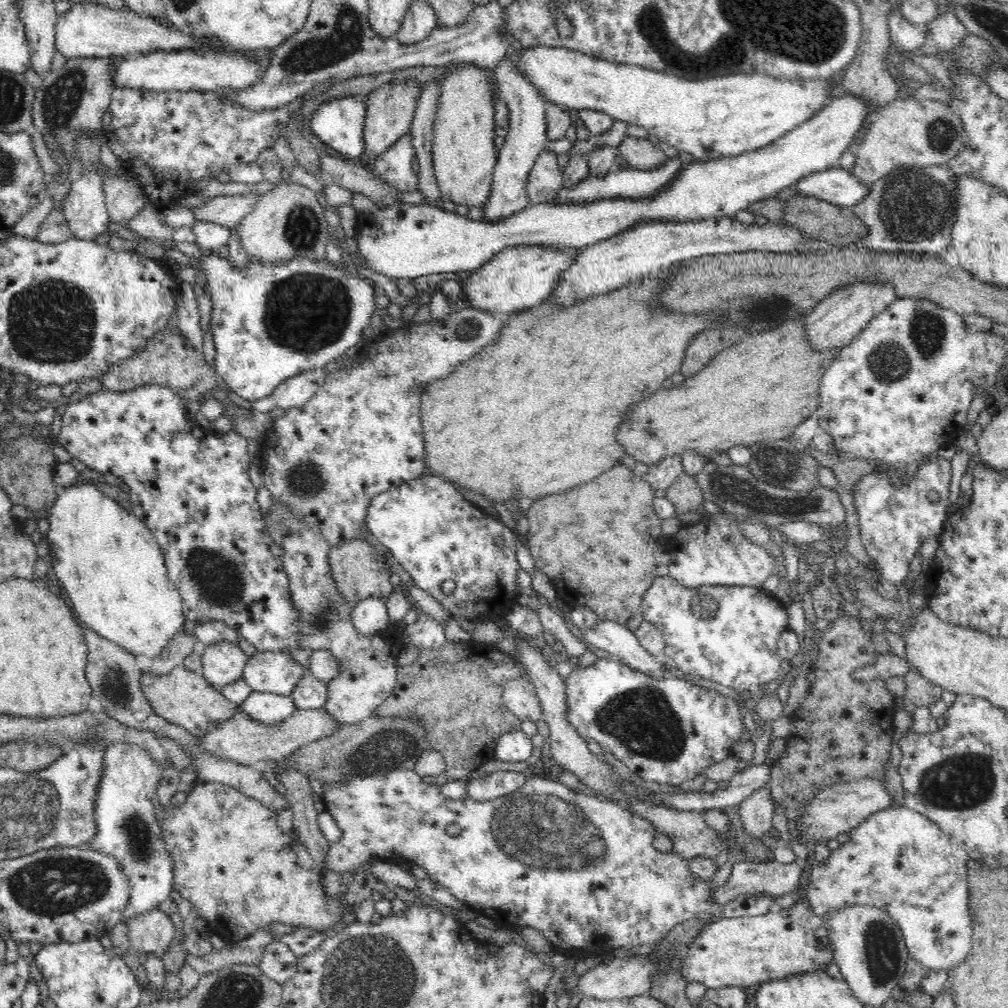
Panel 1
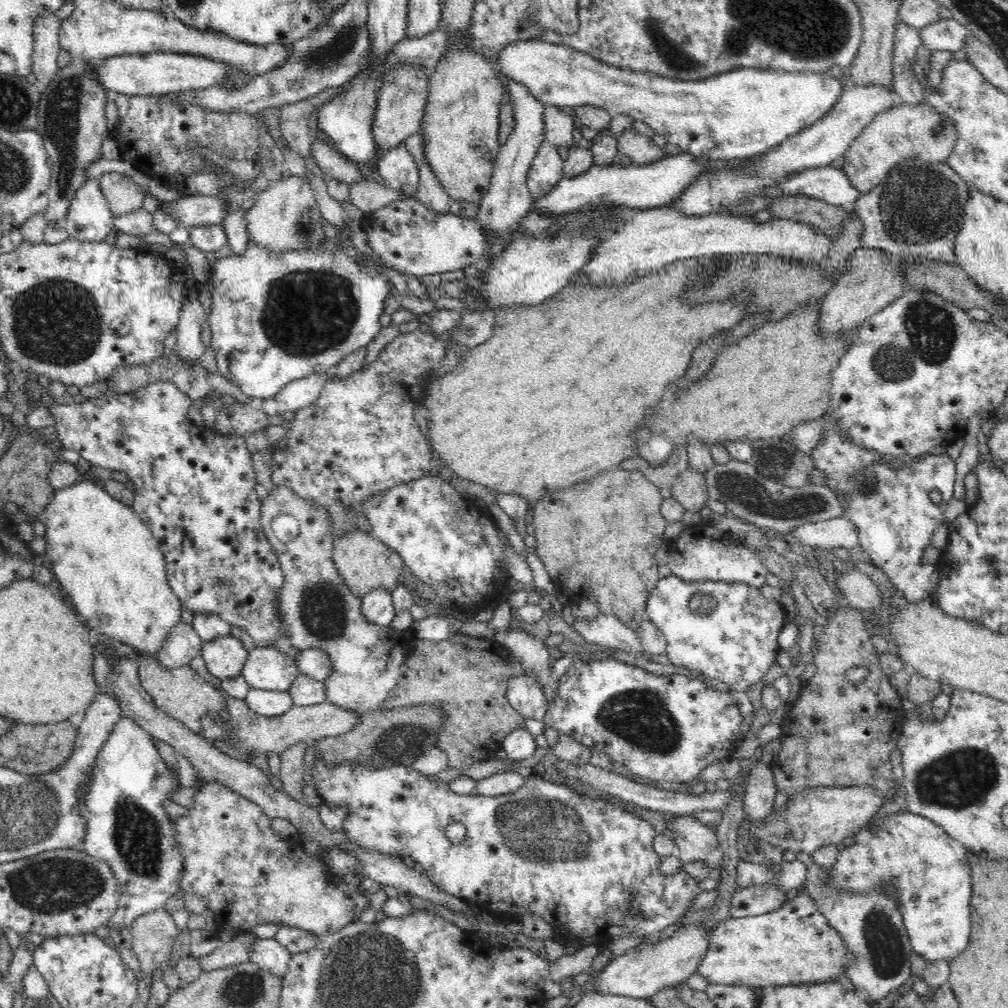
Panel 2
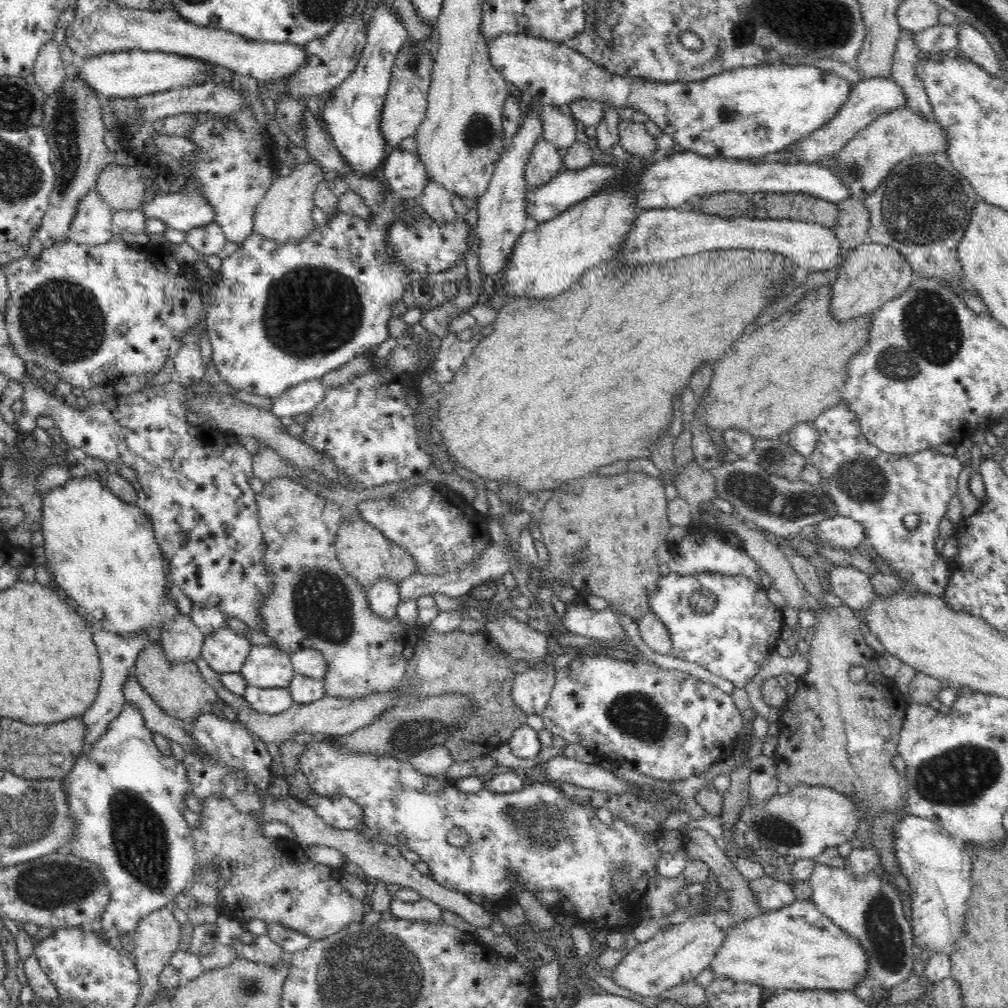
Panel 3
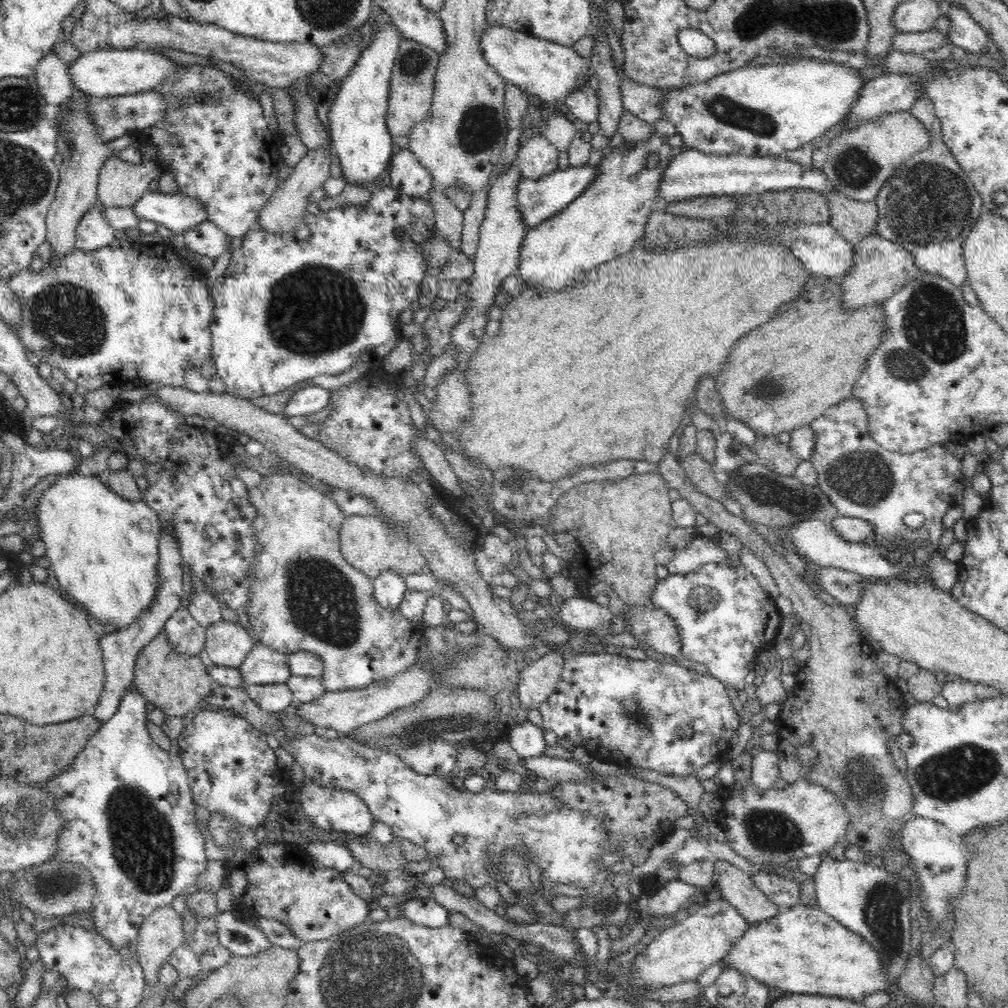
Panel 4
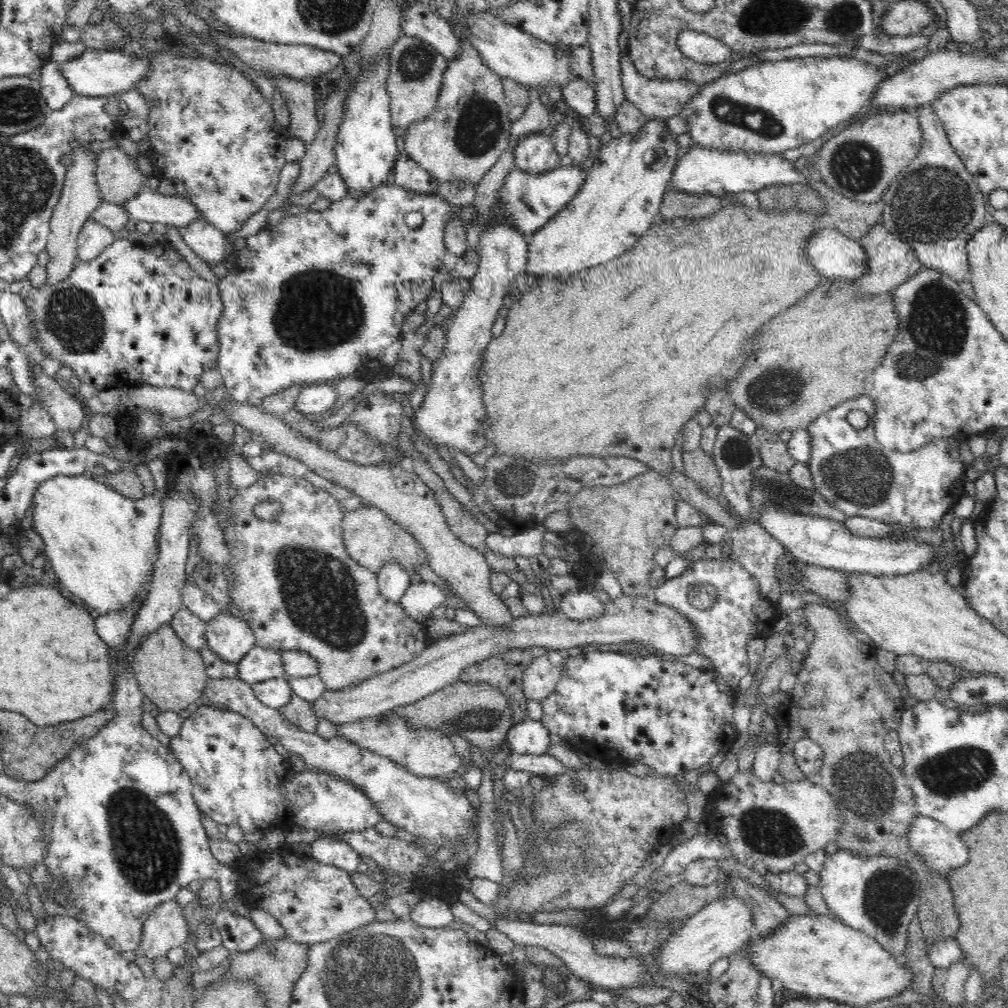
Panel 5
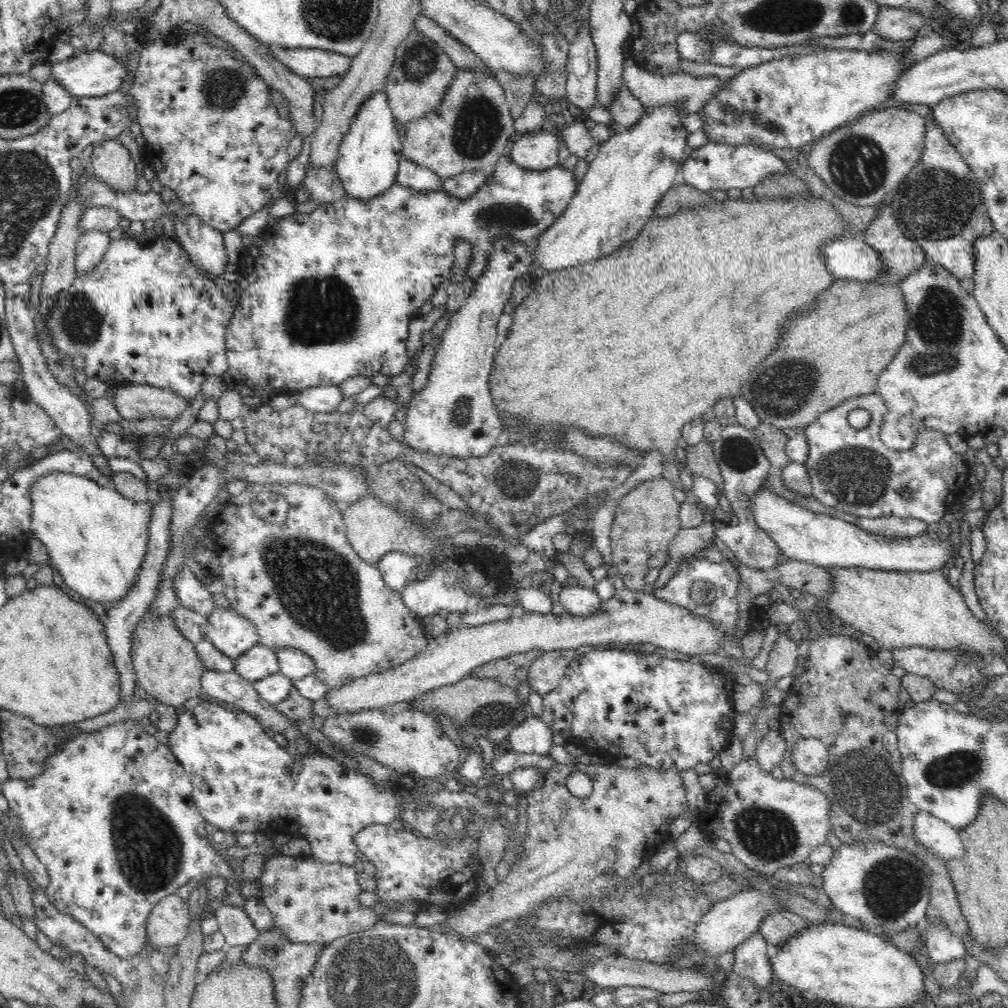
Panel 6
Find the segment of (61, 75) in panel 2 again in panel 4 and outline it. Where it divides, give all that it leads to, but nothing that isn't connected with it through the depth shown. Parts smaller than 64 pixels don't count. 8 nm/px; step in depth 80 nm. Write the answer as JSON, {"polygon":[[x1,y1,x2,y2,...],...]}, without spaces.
{"polygon":[[74,87,73,94,68,100,65,100,59,108,64,111,58,111,57,116,62,118,58,126,58,142,56,142,55,164,60,172,60,184,56,197,50,205,47,217,47,239,51,244,53,253,59,258,68,256,72,250,76,250,76,227,78,221,84,213,96,208,98,204,98,184,100,168,104,166,109,159,118,157,130,164,142,163,142,154,136,148,126,148,122,151,110,150,107,143,100,138,97,132,97,125,89,114,88,104,91,98,86,93,79,92]]}

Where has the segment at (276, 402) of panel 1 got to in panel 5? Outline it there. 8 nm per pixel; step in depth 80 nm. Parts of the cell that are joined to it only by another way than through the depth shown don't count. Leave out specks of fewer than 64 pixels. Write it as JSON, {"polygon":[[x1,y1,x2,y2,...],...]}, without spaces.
{"polygon":[[326,383,304,386,298,395,295,409,303,414,324,414,338,399,333,384]]}

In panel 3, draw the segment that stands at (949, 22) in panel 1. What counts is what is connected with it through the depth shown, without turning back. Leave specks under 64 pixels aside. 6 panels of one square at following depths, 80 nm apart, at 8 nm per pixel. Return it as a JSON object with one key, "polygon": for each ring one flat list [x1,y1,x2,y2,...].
{"polygon":[[935,24,922,32,914,33,914,41,920,52,934,53,954,50,958,47,958,24]]}

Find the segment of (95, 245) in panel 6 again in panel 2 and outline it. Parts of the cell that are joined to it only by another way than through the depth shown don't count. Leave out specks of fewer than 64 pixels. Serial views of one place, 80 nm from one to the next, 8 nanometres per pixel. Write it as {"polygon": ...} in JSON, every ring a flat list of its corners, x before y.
{"polygon":[[88,178,69,202,65,227,70,237,82,242,102,242,116,230,114,216,101,192,100,181]]}

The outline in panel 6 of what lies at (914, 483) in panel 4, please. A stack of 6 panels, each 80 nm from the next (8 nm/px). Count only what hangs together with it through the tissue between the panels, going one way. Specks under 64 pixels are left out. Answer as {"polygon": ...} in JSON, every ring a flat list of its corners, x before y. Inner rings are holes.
{"polygon":[[877,393,846,400,842,404,823,412,804,428,809,446,806,469,810,475,813,486,813,495,823,505,837,508,838,510,854,514,857,517,882,518,882,517,907,517,917,518,926,524,934,524,942,520,946,511,959,502,967,490,968,476,973,466,962,459,960,453,954,452,950,447,944,433,939,430,924,428,918,432,916,444,907,451,895,451,887,446,879,437,879,428,883,423,883,416,887,413,884,399],[854,408,864,408,870,413,870,422,863,429,854,429,848,423,848,413],[907,488,909,498,902,492]]}

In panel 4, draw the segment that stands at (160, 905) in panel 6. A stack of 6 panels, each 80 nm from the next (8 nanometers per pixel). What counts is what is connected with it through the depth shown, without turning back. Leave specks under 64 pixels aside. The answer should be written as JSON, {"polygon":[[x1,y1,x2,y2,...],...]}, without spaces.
{"polygon":[[171,905,156,908,140,925,136,944,136,961,142,967,146,987,159,988,160,968,170,955,183,946,182,916]]}

